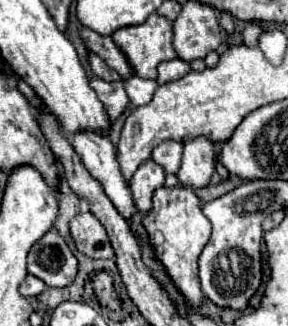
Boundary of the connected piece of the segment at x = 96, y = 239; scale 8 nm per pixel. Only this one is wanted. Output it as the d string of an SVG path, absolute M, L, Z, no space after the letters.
M79 213L69 223L71 237L75 241L77 251L93 259L113 259L115 253L111 243L107 241L107 233L103 233L103 225L95 221L91 213Z

